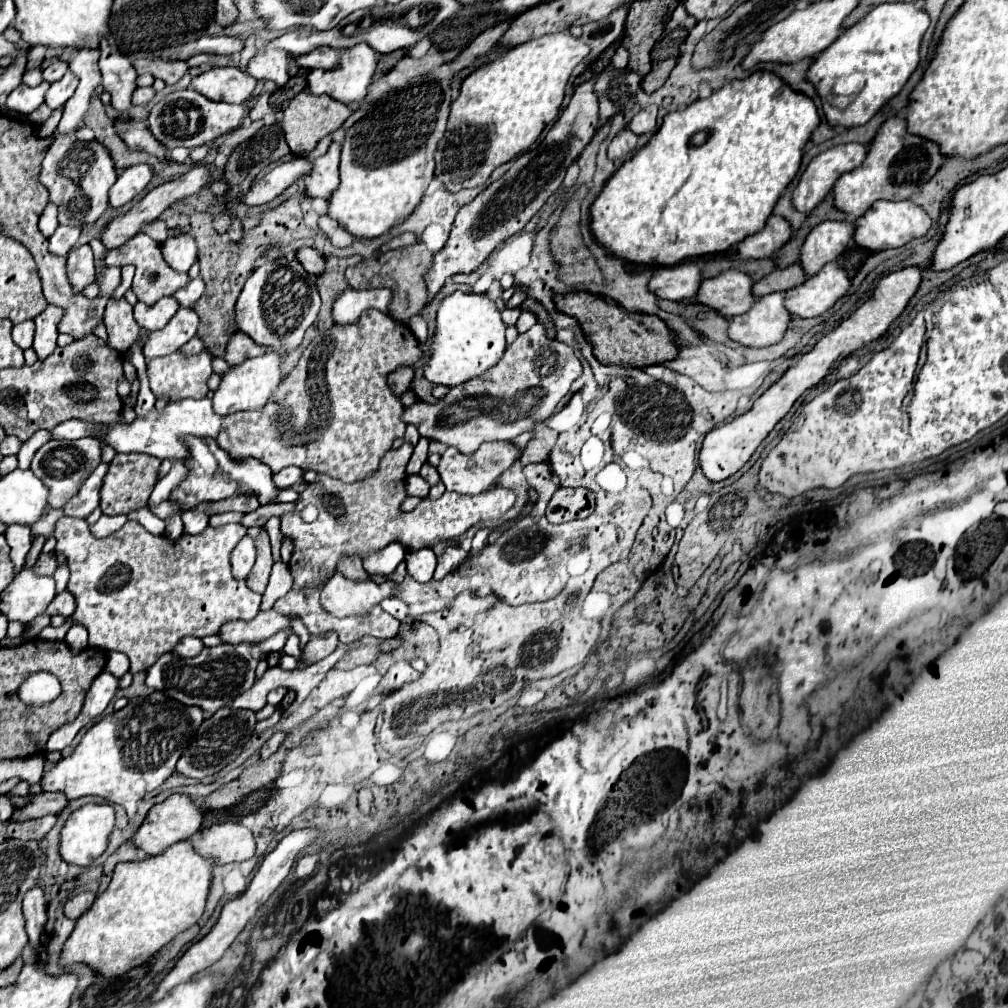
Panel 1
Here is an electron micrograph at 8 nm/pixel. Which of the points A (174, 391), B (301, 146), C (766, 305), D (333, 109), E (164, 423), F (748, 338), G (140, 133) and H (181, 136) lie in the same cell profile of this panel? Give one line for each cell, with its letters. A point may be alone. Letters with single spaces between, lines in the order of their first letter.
A
B D
C F
E
G
H

